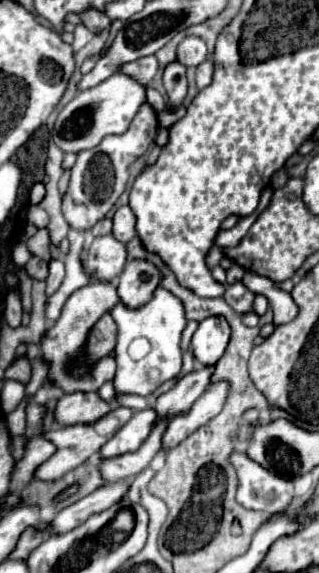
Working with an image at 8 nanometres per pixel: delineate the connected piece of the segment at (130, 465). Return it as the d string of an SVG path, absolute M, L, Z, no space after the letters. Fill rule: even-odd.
M163 419L159 421L151 435L147 437L147 441L135 451L135 453L129 453L129 455L121 455L117 459L105 459L105 461L99 461L99 469L103 473L103 477L109 481L109 483L117 483L117 481L123 481L123 479L131 479L135 475L139 475L147 465L149 461L155 457L155 453L161 449L161 435L165 433L165 427L167 427L169 419Z

